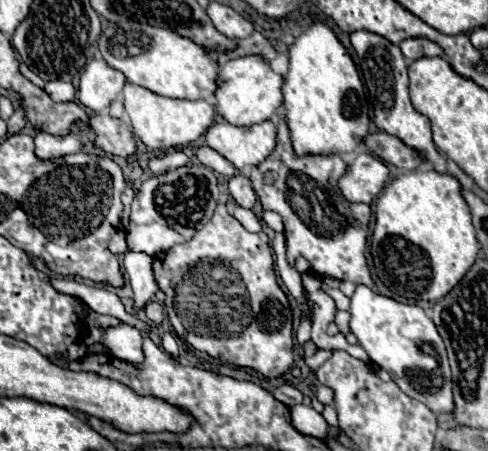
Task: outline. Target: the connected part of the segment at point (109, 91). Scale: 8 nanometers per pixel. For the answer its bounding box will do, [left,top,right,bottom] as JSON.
[78,58,126,112]

